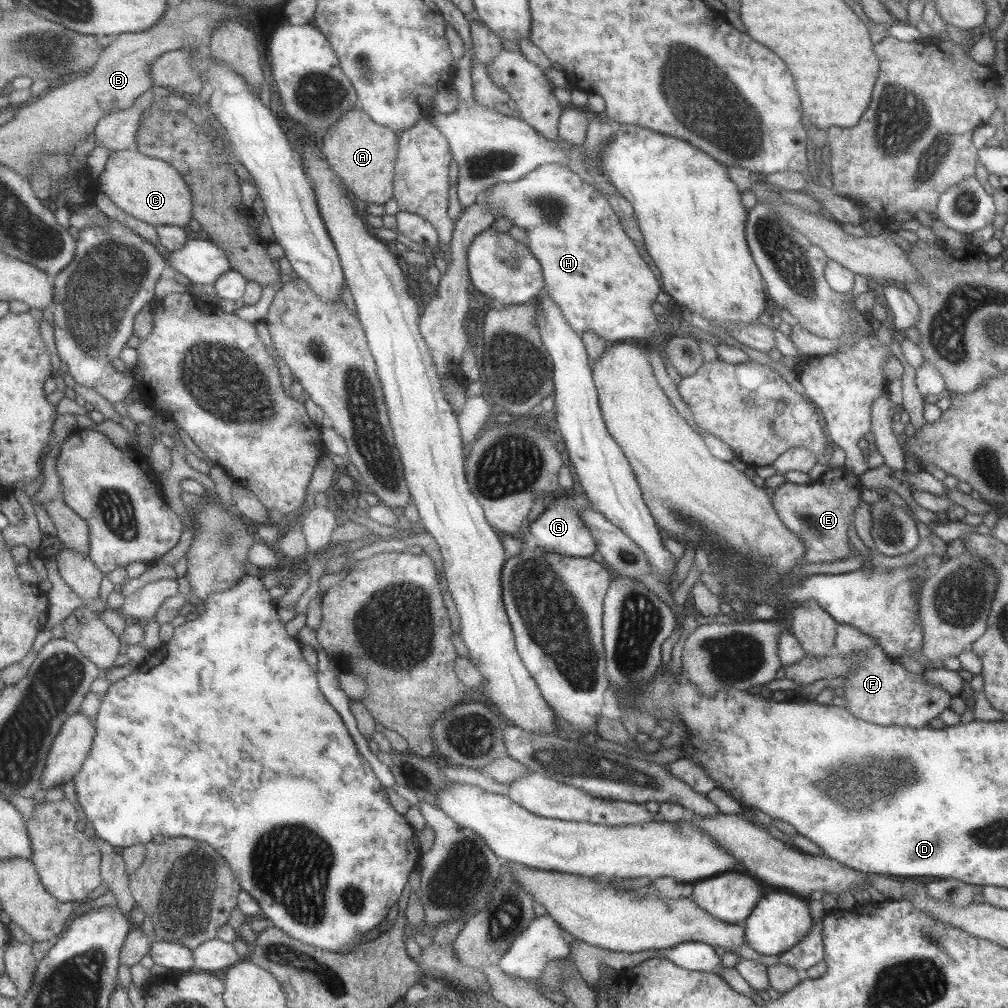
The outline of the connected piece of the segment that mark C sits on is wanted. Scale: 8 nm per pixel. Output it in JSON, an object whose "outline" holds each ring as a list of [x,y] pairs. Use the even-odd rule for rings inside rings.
{"outline":[[[130,148],[119,152],[112,151],[107,166],[99,178],[99,188],[111,197],[111,200],[125,212],[132,214],[152,225],[173,225],[187,228],[189,220],[194,218],[194,195],[185,176],[166,160],[147,156],[137,149]]]}

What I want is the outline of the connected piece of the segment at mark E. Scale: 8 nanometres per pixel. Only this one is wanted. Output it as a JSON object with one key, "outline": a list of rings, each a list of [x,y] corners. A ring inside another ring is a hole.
{"outline":[[[844,467],[827,469],[819,479],[808,484],[791,484],[785,482],[774,489],[771,496],[771,507],[787,530],[791,531],[801,545],[805,547],[805,555],[798,558],[796,567],[805,564],[823,564],[835,562],[852,553],[848,532],[853,529],[855,508],[862,502],[862,487],[857,474]]]}

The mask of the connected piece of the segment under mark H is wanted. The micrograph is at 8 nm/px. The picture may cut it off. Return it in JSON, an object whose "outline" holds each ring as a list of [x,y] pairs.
{"outline":[[[543,164],[527,172],[519,180],[513,182],[498,182],[482,190],[475,202],[484,204],[486,208],[494,210],[501,218],[507,218],[511,220],[511,224],[515,228],[522,228],[525,233],[525,243],[527,248],[531,251],[531,254],[537,259],[541,271],[543,274],[544,288],[543,293],[547,294],[549,298],[559,307],[562,312],[563,318],[566,323],[577,334],[581,334],[583,331],[593,331],[597,336],[600,336],[607,344],[619,343],[624,340],[632,338],[647,338],[657,328],[657,321],[655,320],[655,314],[651,311],[651,303],[655,301],[656,294],[661,290],[660,280],[656,275],[651,273],[648,268],[644,256],[637,252],[636,246],[633,241],[627,236],[627,233],[623,230],[622,224],[618,216],[613,212],[613,209],[608,205],[608,200],[601,192],[595,189],[589,182],[583,182],[579,176],[577,176],[570,166],[559,166],[557,164]]]}

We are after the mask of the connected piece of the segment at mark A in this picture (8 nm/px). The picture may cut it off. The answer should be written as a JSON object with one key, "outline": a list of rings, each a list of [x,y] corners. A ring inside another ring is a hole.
{"outline":[[[353,108],[335,124],[337,128],[327,130],[321,141],[324,155],[333,170],[344,180],[347,188],[365,203],[383,205],[391,198],[391,182],[396,166],[397,136],[389,128],[383,128],[359,108]]]}

